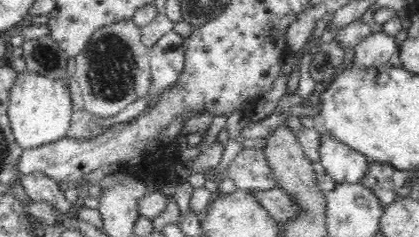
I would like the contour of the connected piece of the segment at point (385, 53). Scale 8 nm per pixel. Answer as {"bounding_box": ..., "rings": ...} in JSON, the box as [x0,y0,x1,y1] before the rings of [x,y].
{"bounding_box":[354,31,397,70],"rings":[[[380,31],[372,33],[355,48],[354,68],[370,70],[386,66],[396,53],[397,46],[394,37]]]}

